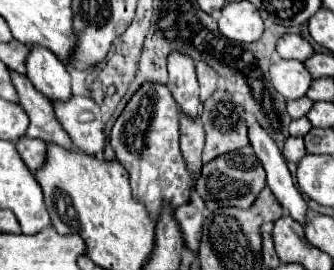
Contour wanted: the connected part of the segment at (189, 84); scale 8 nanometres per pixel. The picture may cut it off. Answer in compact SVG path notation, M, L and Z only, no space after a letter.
M171 52L167 58L169 64L169 88L177 106L195 116L199 112L199 82L195 74L195 60L183 52Z

